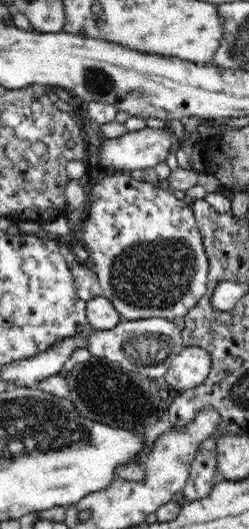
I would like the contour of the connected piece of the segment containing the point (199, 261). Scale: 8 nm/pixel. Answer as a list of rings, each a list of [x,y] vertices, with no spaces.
[[[108,172],[90,191],[90,210],[85,223],[83,246],[94,263],[103,297],[110,300],[122,319],[185,317],[206,293],[208,256],[189,205],[170,194],[161,183],[134,179],[129,172]]]

